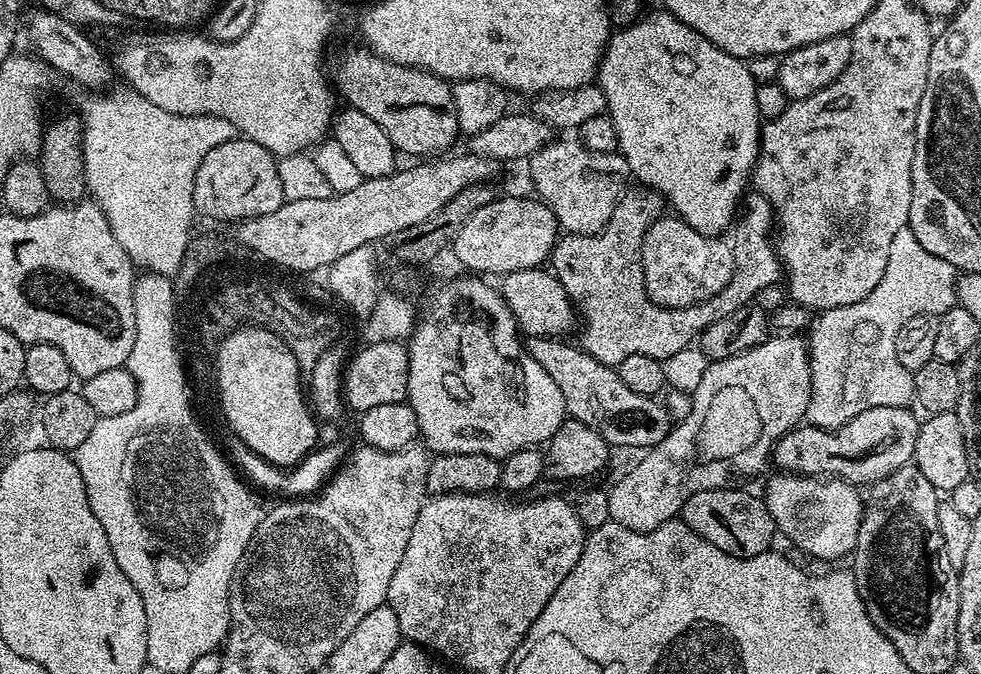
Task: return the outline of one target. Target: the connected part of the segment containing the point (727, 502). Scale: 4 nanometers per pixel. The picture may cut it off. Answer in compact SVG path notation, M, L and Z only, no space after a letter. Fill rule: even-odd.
M735 486L699 491L686 499L680 508L679 519L690 526L698 538L706 538L710 546L718 546L718 550L745 560L769 551L773 547L772 539L777 539L778 533L763 499L759 495L751 496L742 489L744 488Z

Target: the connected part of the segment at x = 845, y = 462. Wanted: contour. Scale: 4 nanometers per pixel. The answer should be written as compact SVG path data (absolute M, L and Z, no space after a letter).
M874 406L870 410L862 410L854 418L850 418L840 428L826 429L815 426L797 426L786 433L775 443L771 451L771 463L777 464L780 472L791 472L797 476L822 476L846 480L857 486L871 486L876 481L894 474L902 466L913 463L914 446L918 442L918 430L921 421L916 420L911 407Z

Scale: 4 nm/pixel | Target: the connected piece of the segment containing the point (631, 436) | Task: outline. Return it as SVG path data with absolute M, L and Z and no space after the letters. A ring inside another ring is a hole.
M530 336L526 347L530 358L534 358L534 362L550 374L558 390L562 390L564 411L571 419L598 430L613 449L647 450L666 438L670 429L670 413L659 399L634 394L634 390L624 385L613 365L598 362L575 343L564 343L568 342L550 336Z

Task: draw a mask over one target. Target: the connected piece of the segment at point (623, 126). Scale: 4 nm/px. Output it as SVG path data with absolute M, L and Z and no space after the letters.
M666 10L660 12L649 11L647 15L631 24L628 28L613 31L608 37L608 44L604 47L604 57L600 59L598 69L598 83L602 91L606 94L608 103L607 116L614 122L614 130L618 134L616 143L620 155L626 158L628 171L633 177L636 176L641 185L646 188L653 188L660 193L665 201L673 208L675 215L681 220L685 220L694 230L698 230L707 236L715 236L733 227L738 215L738 209L746 195L746 189L750 184L752 169L756 167L756 159L760 153L760 129L762 121L758 114L758 102L756 101L756 79L750 74L747 63L741 57L726 54L714 42L702 38L698 30L686 26L678 18L674 18Z

